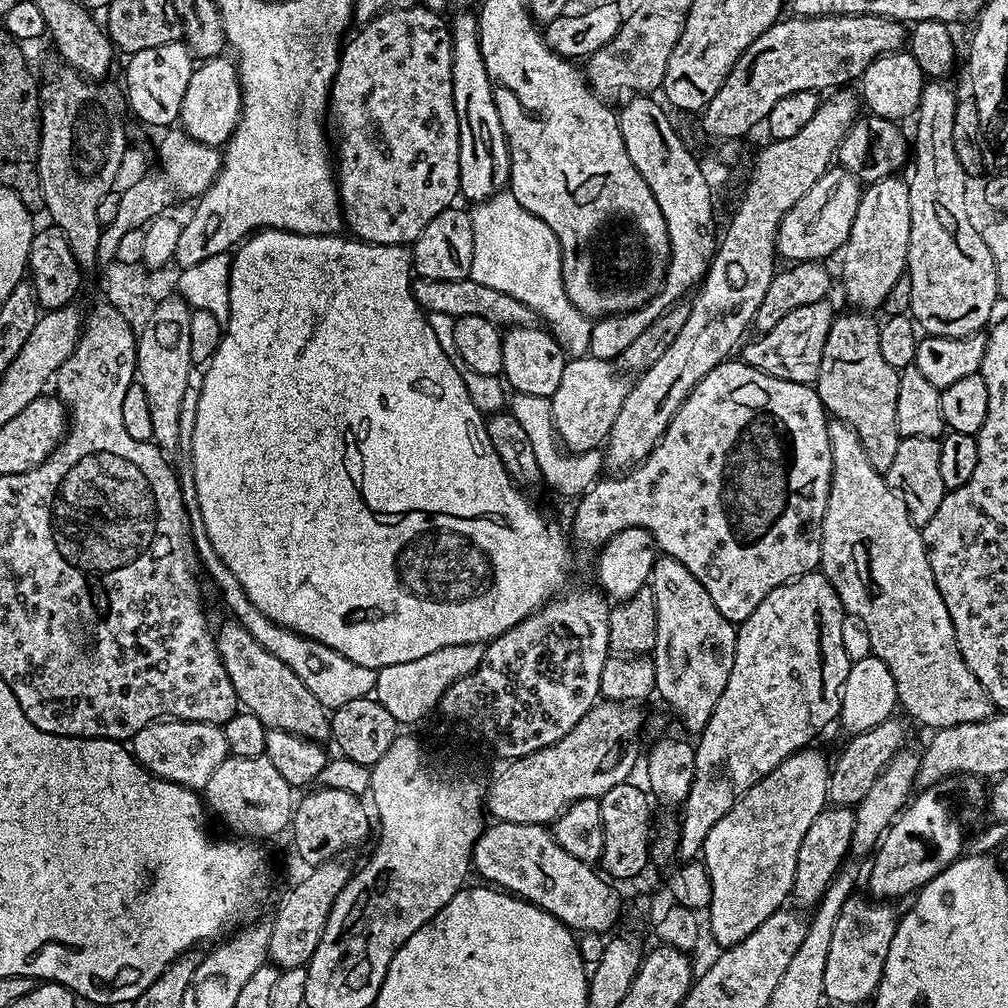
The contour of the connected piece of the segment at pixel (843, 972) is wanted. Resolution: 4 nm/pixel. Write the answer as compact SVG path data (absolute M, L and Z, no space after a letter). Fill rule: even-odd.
M853 894L846 906L842 906L842 914L834 926L834 938L830 938L830 954L826 954L824 995L836 1004L871 1001L880 987L890 942L896 933L898 912L892 909L893 905L860 895Z

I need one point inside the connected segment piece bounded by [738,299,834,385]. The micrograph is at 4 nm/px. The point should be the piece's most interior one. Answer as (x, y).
(792, 351)

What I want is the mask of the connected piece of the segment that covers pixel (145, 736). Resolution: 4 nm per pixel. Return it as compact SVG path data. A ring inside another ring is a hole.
M171 718L156 720L152 724L147 724L142 730L138 730L138 734L134 734L131 738L130 751L147 772L193 790L204 790L204 787L211 782L212 775L220 772L222 762L230 755L226 746L226 734L221 725Z

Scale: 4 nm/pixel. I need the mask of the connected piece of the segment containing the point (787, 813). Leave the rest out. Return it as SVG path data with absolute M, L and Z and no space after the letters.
M809 746L795 752L793 756L782 761L773 772L766 774L766 778L762 778L757 784L750 786L750 790L746 790L746 794L742 794L742 798L738 798L738 802L734 802L732 809L718 822L714 822L714 830L710 830L710 834L706 834L702 863L708 869L709 881L712 884L712 900L706 909L706 915L708 915L708 922L706 918L706 928L707 931L708 928L712 931L713 938L720 943L720 946L742 942L742 938L746 938L751 932L758 930L758 926L762 926L762 922L766 922L766 918L770 918L770 914L781 911L785 907L784 899L789 899L792 896L794 870L798 866L798 846L802 846L802 838L806 838L806 830L810 830L810 822L814 822L814 818L818 818L820 811L828 804L830 760L827 760L822 753L815 752L814 749L815 747Z

